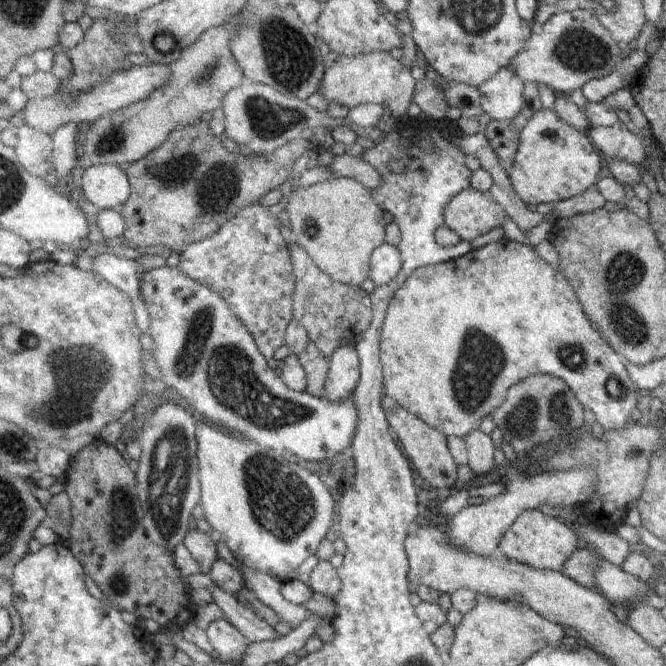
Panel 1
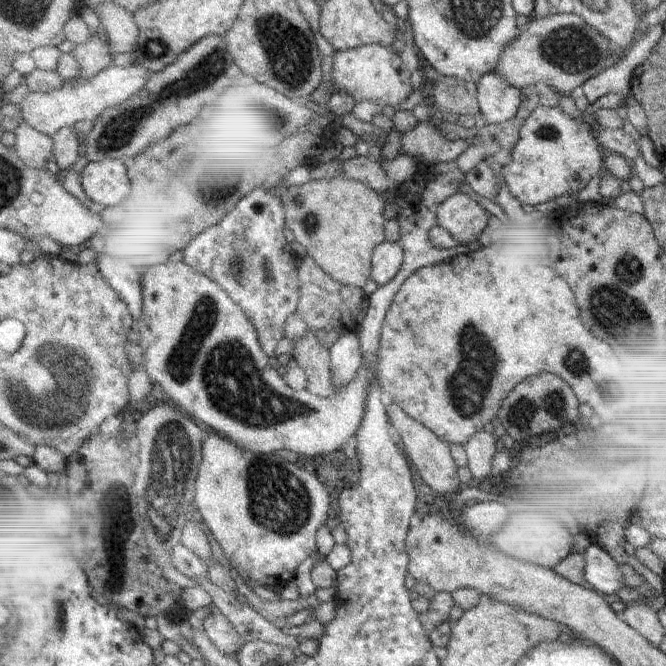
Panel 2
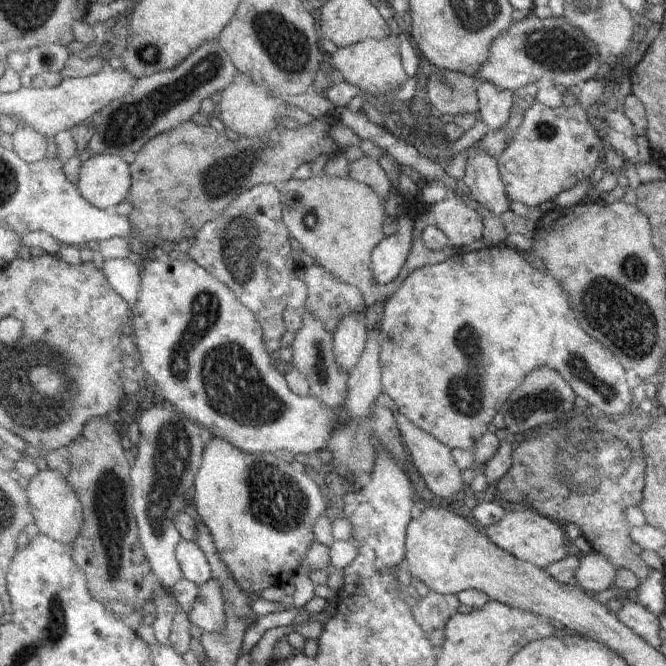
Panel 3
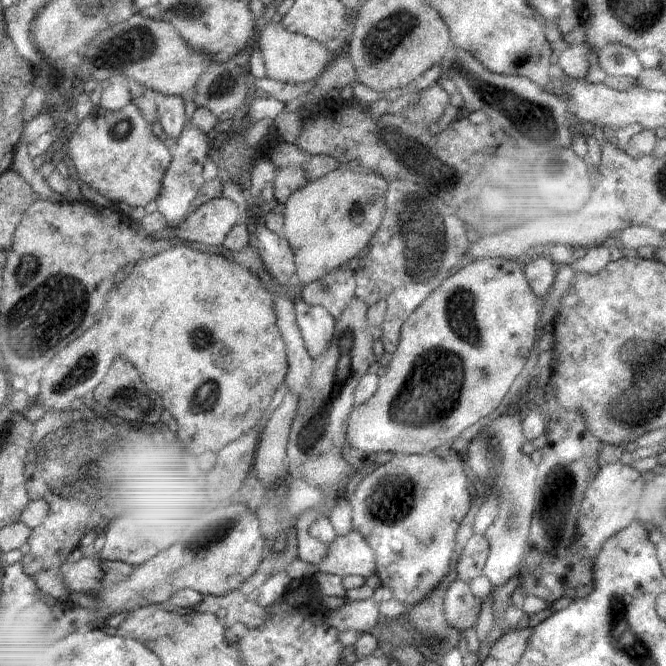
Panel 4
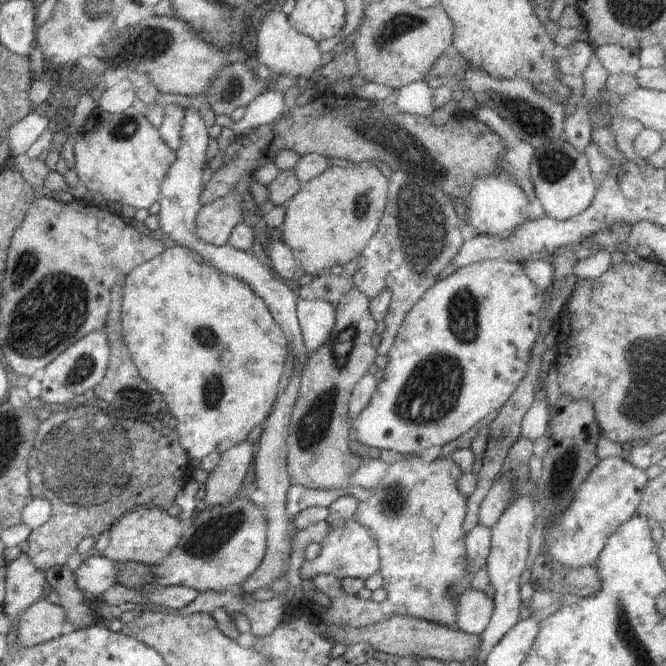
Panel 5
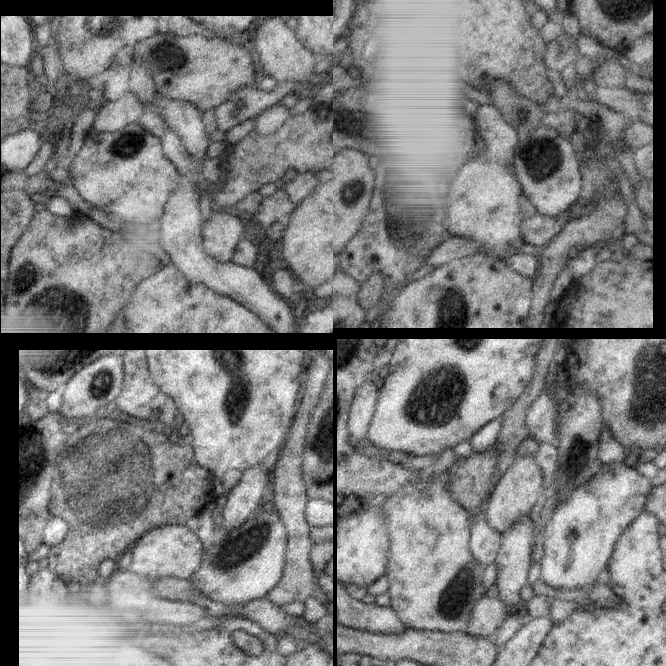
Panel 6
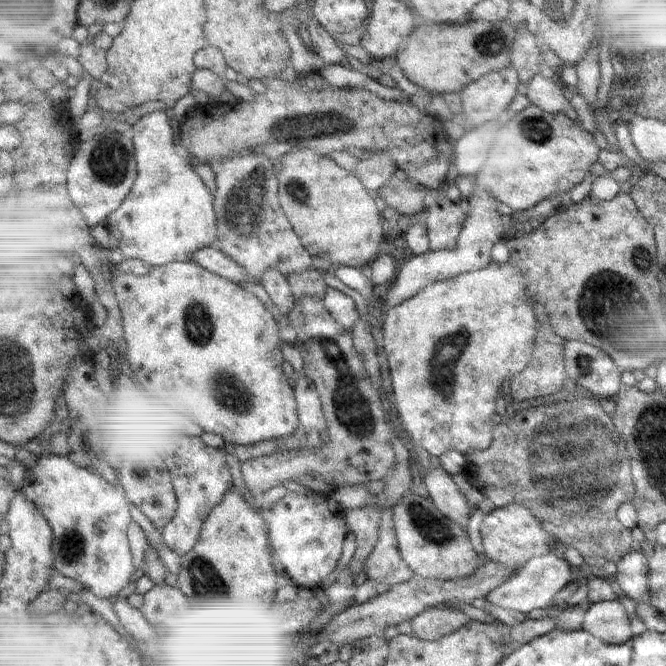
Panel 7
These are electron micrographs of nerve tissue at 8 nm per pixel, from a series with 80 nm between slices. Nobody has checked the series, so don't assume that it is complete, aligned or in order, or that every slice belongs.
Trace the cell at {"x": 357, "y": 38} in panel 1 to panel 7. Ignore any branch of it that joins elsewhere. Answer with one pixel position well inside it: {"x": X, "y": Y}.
{"x": 339, "y": 8}

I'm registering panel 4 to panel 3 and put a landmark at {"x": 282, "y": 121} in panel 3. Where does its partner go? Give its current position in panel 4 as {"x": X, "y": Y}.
{"x": 383, "y": 121}

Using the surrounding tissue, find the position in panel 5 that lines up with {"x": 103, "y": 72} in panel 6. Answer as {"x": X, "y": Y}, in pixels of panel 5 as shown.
{"x": 103, "y": 57}

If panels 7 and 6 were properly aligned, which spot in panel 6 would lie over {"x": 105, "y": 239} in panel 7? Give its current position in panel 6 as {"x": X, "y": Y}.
{"x": 547, "y": 234}

